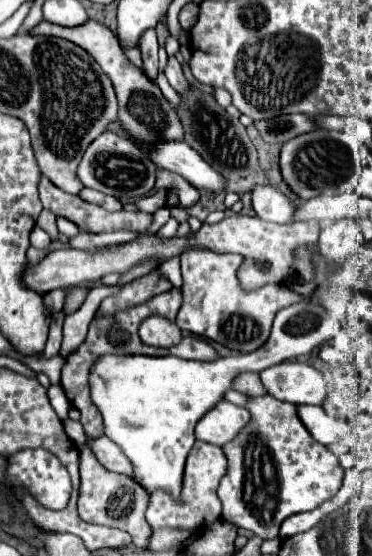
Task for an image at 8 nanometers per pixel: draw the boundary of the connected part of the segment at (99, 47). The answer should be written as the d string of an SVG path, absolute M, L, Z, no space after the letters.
M89 18L81 26L65 28L65 26L57 26L57 24L51 24L47 20L41 20L35 28L29 30L29 34L43 34L43 36L57 36L57 38L71 40L77 46L85 48L99 62L99 66L111 76L111 82L113 82L113 88L115 88L115 94L117 94L119 126L125 132L129 132L129 136L133 136L133 140L137 140L139 146L149 148L153 144L159 144L159 142L165 142L165 140L183 140L185 138L185 130L181 126L177 110L161 94L159 86L141 68L137 68L129 62L129 58L121 52L119 40L115 38L115 34L105 24Z

